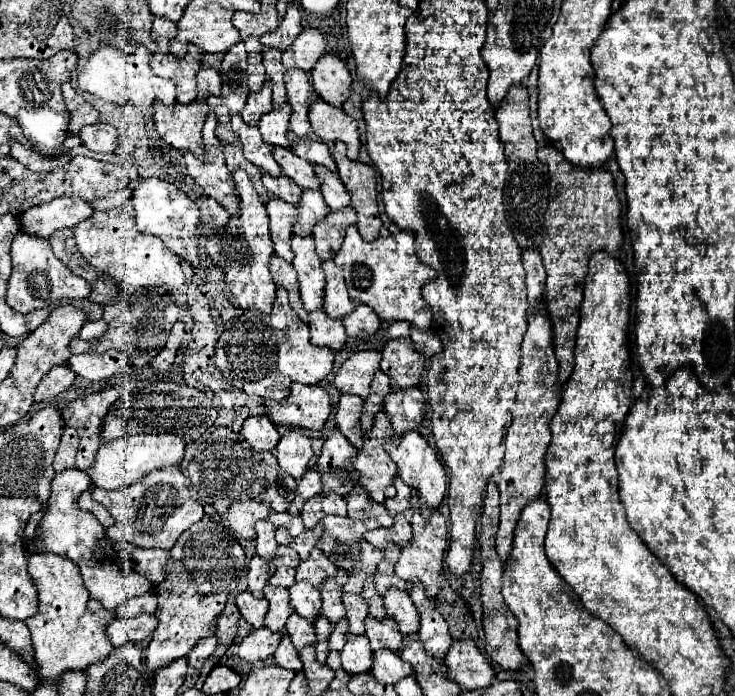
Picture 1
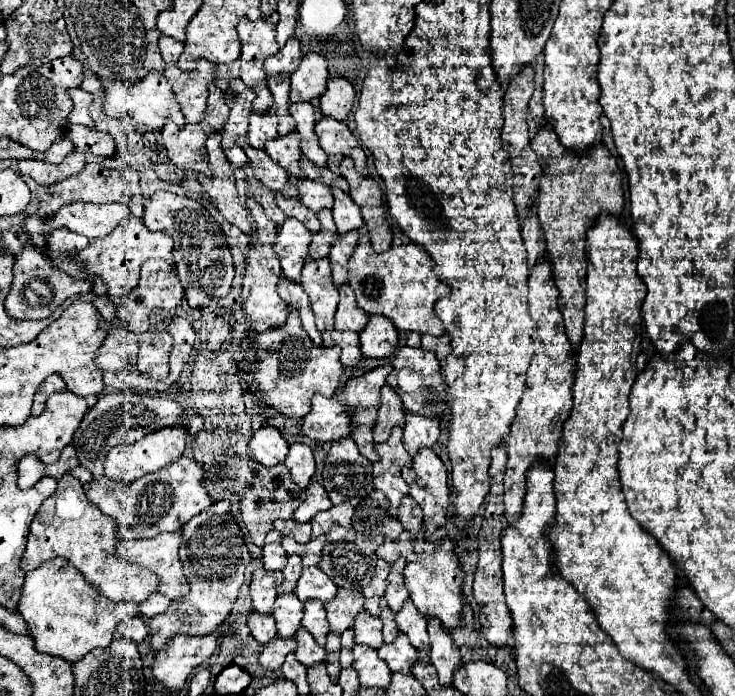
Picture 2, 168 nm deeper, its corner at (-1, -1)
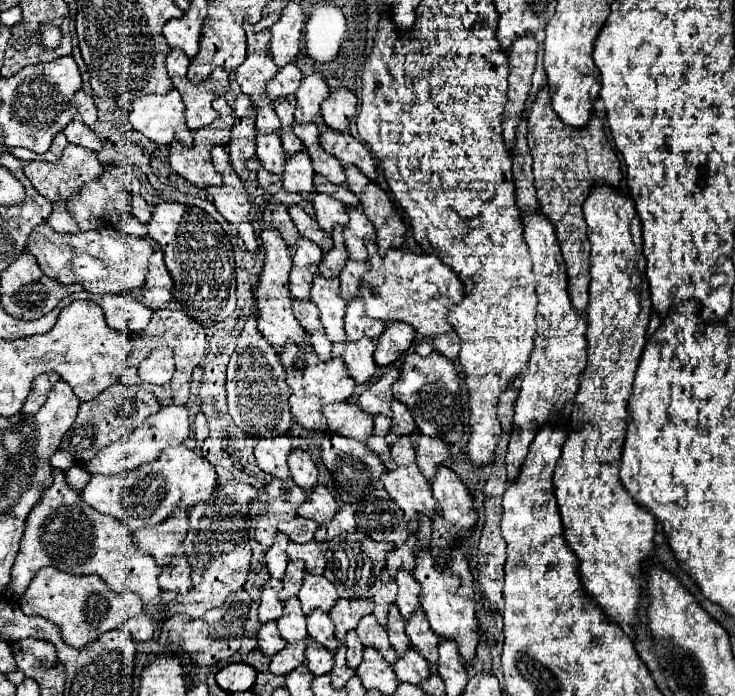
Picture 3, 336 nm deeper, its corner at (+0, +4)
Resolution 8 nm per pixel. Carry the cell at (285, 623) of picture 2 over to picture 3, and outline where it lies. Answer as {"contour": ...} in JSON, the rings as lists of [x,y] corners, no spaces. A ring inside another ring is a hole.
{"contour":[[[289,599],[285,601],[285,611],[283,617],[277,621],[279,633],[287,643],[293,641],[301,641],[307,637],[307,629],[305,629],[305,615],[301,611],[301,603],[297,599]]]}

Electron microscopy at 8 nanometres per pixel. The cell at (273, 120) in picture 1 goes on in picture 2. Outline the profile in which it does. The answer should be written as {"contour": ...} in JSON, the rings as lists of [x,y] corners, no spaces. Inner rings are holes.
{"contour":[[[292,130],[280,138],[270,138],[270,142],[266,142],[266,154],[276,160],[282,168],[286,168],[290,174],[302,178],[302,168],[300,168],[300,138],[298,132]]]}

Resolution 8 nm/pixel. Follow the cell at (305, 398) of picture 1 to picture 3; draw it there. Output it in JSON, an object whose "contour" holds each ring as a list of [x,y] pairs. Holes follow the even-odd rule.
{"contour":[[[333,403],[327,405],[323,415],[327,417],[329,431],[353,437],[357,441],[365,441],[369,433],[373,433],[373,415],[365,413],[353,403]]]}

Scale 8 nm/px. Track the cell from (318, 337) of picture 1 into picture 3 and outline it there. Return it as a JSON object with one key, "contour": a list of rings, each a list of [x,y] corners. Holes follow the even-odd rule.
{"contour":[[[367,337],[359,341],[349,343],[335,343],[333,345],[333,357],[341,357],[347,365],[349,377],[353,377],[355,383],[365,383],[375,375],[377,363],[373,361],[373,349],[375,343]]]}

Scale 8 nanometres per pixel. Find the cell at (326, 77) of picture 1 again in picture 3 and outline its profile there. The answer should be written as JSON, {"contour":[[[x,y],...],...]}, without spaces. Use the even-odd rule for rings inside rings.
{"contour":[[[349,89],[333,91],[321,105],[323,123],[341,133],[349,131],[349,123],[355,111],[357,111],[357,97]]]}

